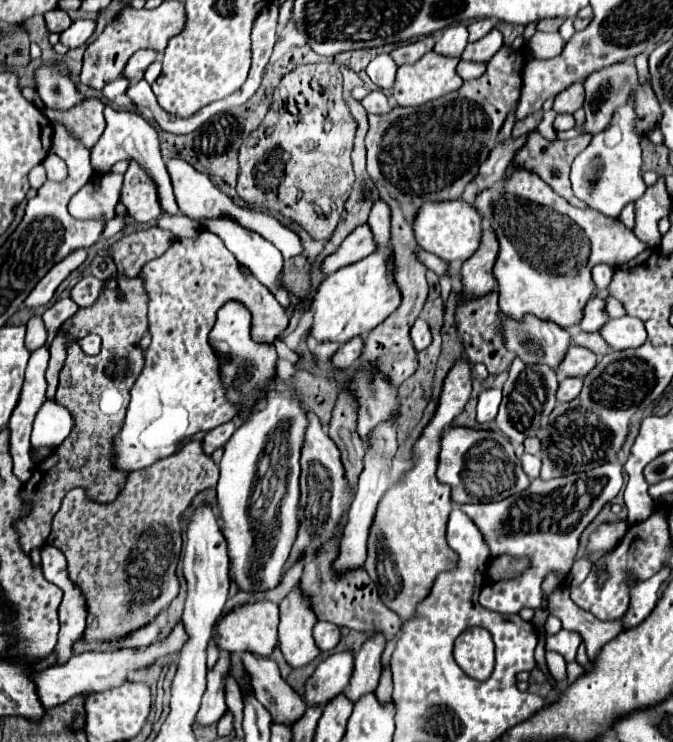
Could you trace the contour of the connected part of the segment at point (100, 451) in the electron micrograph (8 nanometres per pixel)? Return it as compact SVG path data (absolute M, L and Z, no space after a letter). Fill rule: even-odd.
M121 277L117 291L111 291L111 289L103 291L95 305L79 309L69 321L65 321L59 327L59 333L67 335L67 359L65 359L65 365L63 365L63 369L59 373L59 387L57 387L55 401L61 407L69 409L69 413L73 417L73 429L71 429L69 437L47 459L43 459L41 463L35 465L33 475L21 487L19 495L21 495L21 499L27 505L31 505L31 511L27 515L23 515L19 521L15 521L13 527L15 527L15 531L19 535L19 545L21 545L21 549L23 549L25 555L29 555L33 549L41 549L43 547L45 539L51 533L53 515L59 511L61 501L63 501L63 497L65 497L65 493L69 489L83 487L85 493L87 493L87 497L91 501L95 501L95 503L109 503L109 501L113 501L117 497L119 487L123 485L123 481L127 477L127 473L115 473L111 469L111 441L113 441L115 433L123 425L123 417L125 417L125 409L127 409L127 401L129 401L129 389L131 389L131 385L135 383L135 379L139 377L139 373L143 369L143 351L139 347L141 337L147 333L147 293L143 289L143 277L137 277L137 279L125 279L125 277ZM89 333L97 333L103 339L101 353L95 355L95 357L87 357L81 351L81 347L77 345L77 341L81 337L85 337L85 335L89 335ZM107 387L119 389L121 395L125 397L123 409L117 415L105 415L99 409L99 397L101 397L101 393Z

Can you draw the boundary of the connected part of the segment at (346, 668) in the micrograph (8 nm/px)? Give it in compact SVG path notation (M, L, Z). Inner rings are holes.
M351 651L333 653L325 661L321 661L315 673L305 683L303 699L307 701L307 705L313 703L325 705L327 699L333 699L335 695L345 691L353 675L353 667L355 667L355 657Z

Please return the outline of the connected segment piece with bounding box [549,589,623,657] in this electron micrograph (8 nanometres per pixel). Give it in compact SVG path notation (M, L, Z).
M557 589L555 593L549 595L549 611L551 615L563 621L563 629L581 633L589 657L595 657L595 653L599 653L599 649L607 641L611 641L623 631L621 619L605 623L595 619L591 613L583 611L581 607L577 607L569 597L569 589Z

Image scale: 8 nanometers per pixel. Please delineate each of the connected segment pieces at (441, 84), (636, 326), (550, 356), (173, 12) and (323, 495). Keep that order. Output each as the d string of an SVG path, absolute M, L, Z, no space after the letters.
M435 51L423 55L413 65L403 65L397 69L397 81L393 87L393 97L401 107L423 105L431 99L439 99L463 83L455 73L459 61L455 57L443 57Z
M619 317L619 319L609 319L601 327L601 337L607 341L607 345L615 351L629 349L629 347L641 347L647 339L647 331L641 319L633 317Z
M499 311L499 319L501 319L501 337L503 337L507 351L515 353L515 357L519 357L523 363L549 365L551 369L557 369L557 365L563 359L563 355L569 347L569 341L571 341L569 333L563 327L555 325L553 321L541 321L535 315L525 315L523 319L515 321L513 317L509 317L503 311Z
M163 1L157 9L133 9L125 7L121 13L107 23L103 33L87 47L83 57L83 69L81 69L81 83L89 85L93 89L103 89L107 83L115 81L127 59L139 51L139 49L151 49L155 53L163 53L167 47L167 41L177 35L185 25L185 13L181 1Z
M307 413L307 429L305 429L305 441L301 447L301 509L299 509L299 533L289 557L289 563L285 571L291 567L291 563L305 551L315 551L325 543L333 533L337 523L347 515L349 503L353 501L353 491L349 489L345 477L343 477L343 465L339 459L339 449L323 431L323 425L315 413Z

